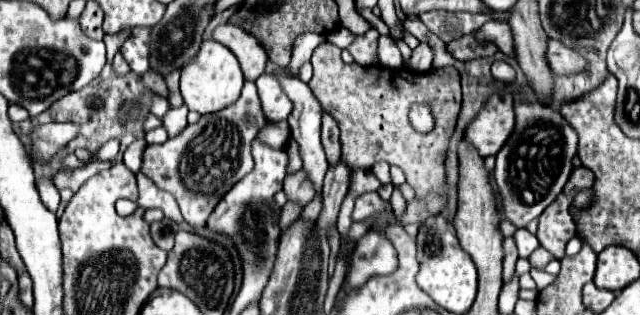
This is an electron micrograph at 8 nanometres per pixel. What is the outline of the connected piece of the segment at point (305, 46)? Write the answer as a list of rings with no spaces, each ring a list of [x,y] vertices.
[[[301,34],[295,44],[293,44],[293,54],[291,54],[291,62],[287,68],[283,68],[283,72],[297,76],[299,68],[311,60],[313,50],[319,46],[319,40],[325,40],[323,34]]]

